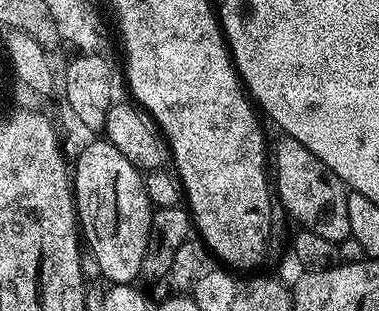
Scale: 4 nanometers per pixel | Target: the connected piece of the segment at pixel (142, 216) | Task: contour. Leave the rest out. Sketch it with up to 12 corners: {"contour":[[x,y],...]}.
{"contour":[[105,138],[72,164],[74,207],[101,279],[142,276],[152,205]]}

